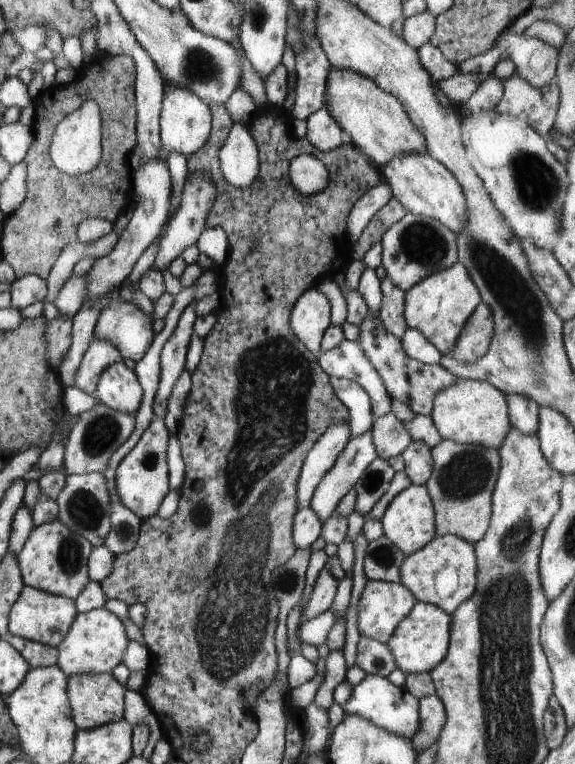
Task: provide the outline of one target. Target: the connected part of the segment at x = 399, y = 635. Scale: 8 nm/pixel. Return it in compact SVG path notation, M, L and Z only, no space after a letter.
M417 601L410 614L402 619L402 622L396 627L396 630L385 644L387 649L390 650L397 668L408 676L429 673L435 666L438 666L446 658L450 644L451 622L451 616L437 606Z

